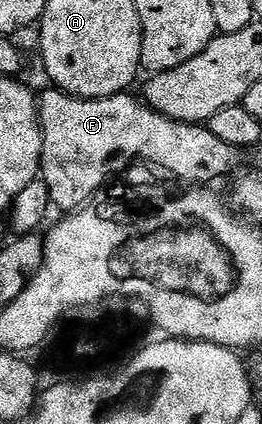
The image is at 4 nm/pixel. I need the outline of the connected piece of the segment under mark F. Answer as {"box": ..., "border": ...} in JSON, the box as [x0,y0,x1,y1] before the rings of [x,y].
{"box":[38,87,238,211],"border":[[[55,87],[38,97],[40,106],[40,130],[44,136],[44,150],[40,156],[40,177],[50,191],[53,206],[60,211],[75,211],[88,204],[97,193],[101,192],[113,180],[115,173],[120,173],[131,161],[149,161],[188,183],[212,183],[227,173],[235,174],[238,150],[230,147],[230,143],[222,143],[213,135],[207,124],[187,125],[181,121],[170,119],[148,106],[147,101],[139,96],[131,97],[125,91],[113,97],[84,100],[72,97]]]}

